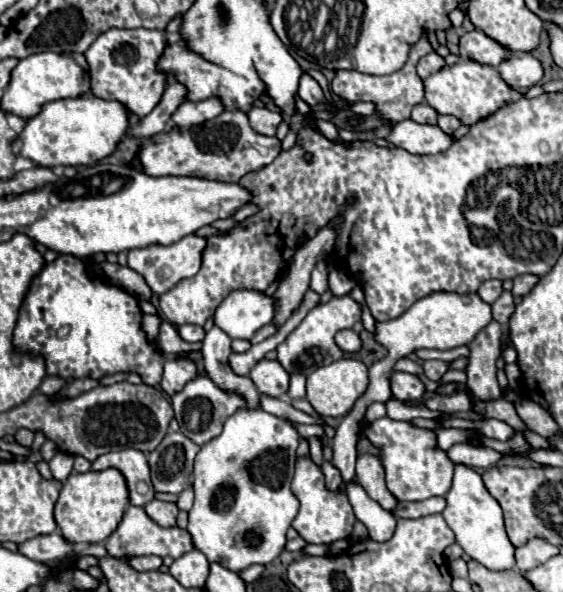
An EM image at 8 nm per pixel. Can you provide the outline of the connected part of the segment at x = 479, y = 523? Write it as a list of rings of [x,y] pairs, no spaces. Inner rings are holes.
[[[462,463],[454,467],[454,481],[452,487],[446,495],[446,509],[442,511],[448,527],[456,535],[456,543],[468,553],[474,561],[482,563],[490,571],[510,571],[516,567],[514,559],[514,547],[508,541],[506,529],[504,529],[504,519],[502,519],[502,509],[498,501],[488,493],[488,489],[482,483],[482,477],[472,469]]]

